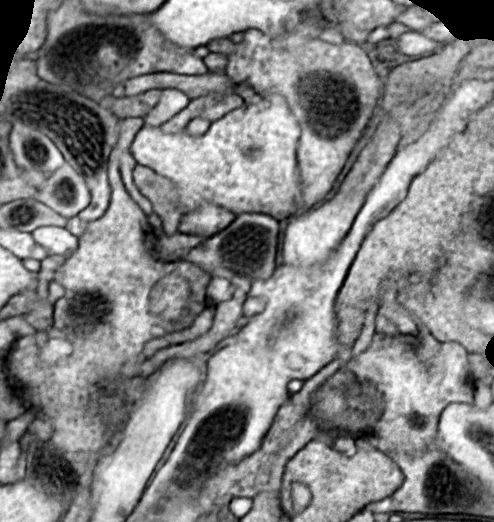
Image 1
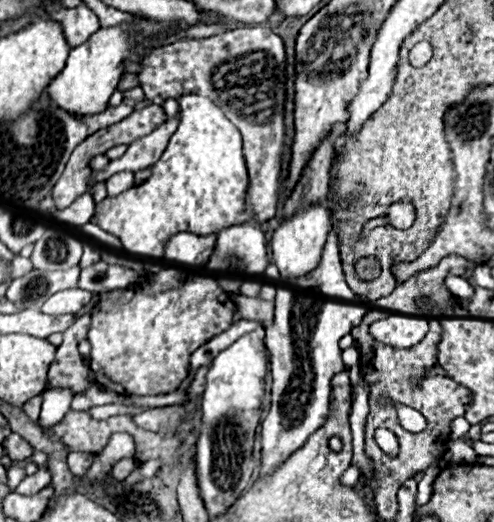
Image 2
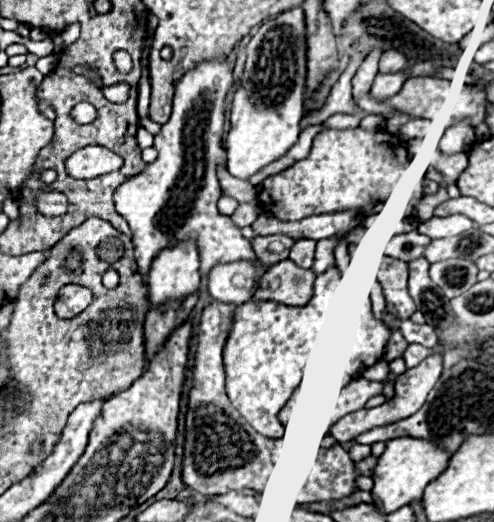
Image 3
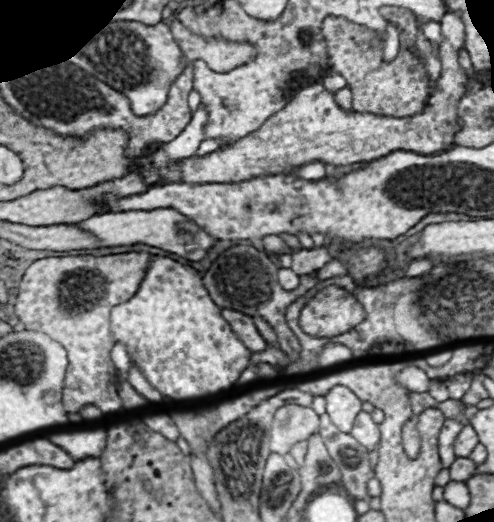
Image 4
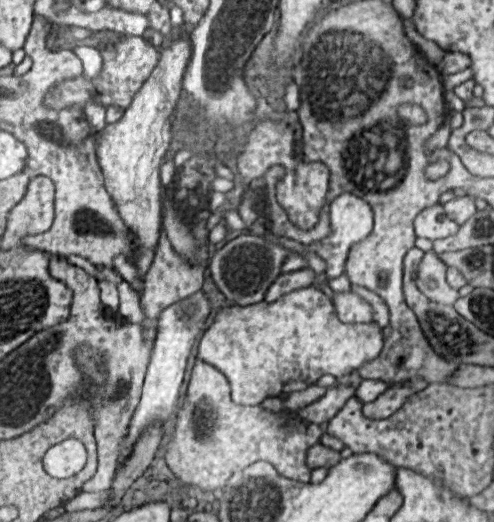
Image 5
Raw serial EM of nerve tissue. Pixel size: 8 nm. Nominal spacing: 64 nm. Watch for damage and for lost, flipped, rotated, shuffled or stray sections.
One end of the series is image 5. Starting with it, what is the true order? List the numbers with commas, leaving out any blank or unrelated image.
5, 4, 1, 2, 3

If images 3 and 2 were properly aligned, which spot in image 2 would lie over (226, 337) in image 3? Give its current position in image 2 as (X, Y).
(242, 191)

